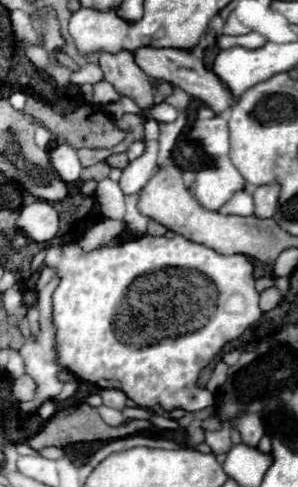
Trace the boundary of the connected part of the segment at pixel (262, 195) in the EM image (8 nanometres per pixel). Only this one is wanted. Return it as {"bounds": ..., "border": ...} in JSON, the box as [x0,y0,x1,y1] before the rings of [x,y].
{"bounds":[254,184,280,218],"border":[[[268,184],[268,186],[258,186],[254,190],[254,214],[258,218],[272,218],[276,206],[278,206],[278,196],[280,196],[280,186],[278,184]]]}

